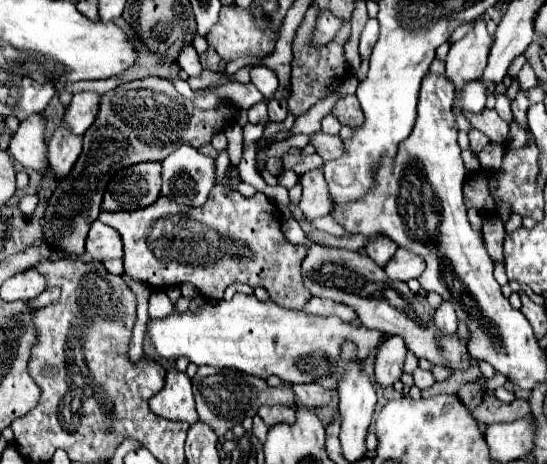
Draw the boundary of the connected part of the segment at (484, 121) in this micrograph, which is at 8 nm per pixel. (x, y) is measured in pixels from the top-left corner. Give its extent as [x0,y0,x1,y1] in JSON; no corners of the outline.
[467,110,509,142]

